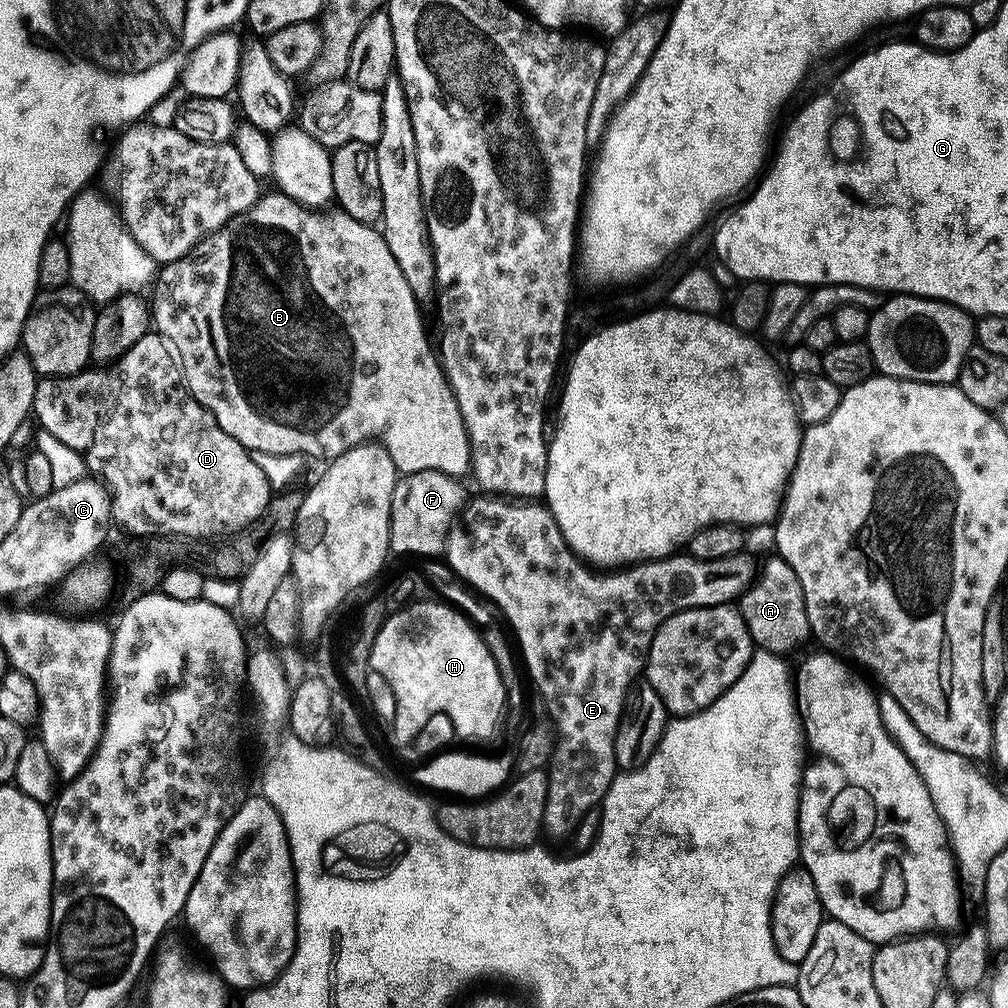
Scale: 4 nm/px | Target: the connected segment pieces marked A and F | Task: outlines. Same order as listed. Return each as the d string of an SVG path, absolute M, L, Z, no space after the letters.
M773 558L765 566L763 563L760 575L740 597L738 607L757 649L785 654L784 652L794 651L799 644L806 643L812 636L810 618L806 618L802 582L798 582L798 574L794 574L794 570L785 560Z
M438 470L410 472L397 479L392 499L392 525L388 531L393 553L413 552L416 556L432 556L435 552L445 551L449 533L465 507L464 488L460 483L457 477Z

